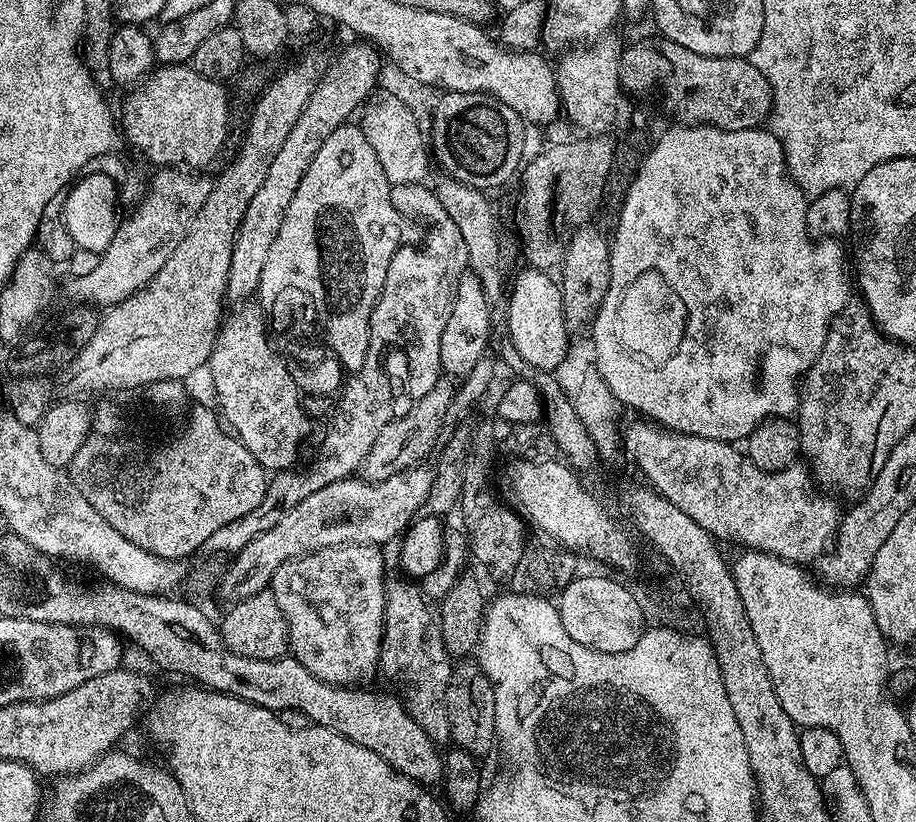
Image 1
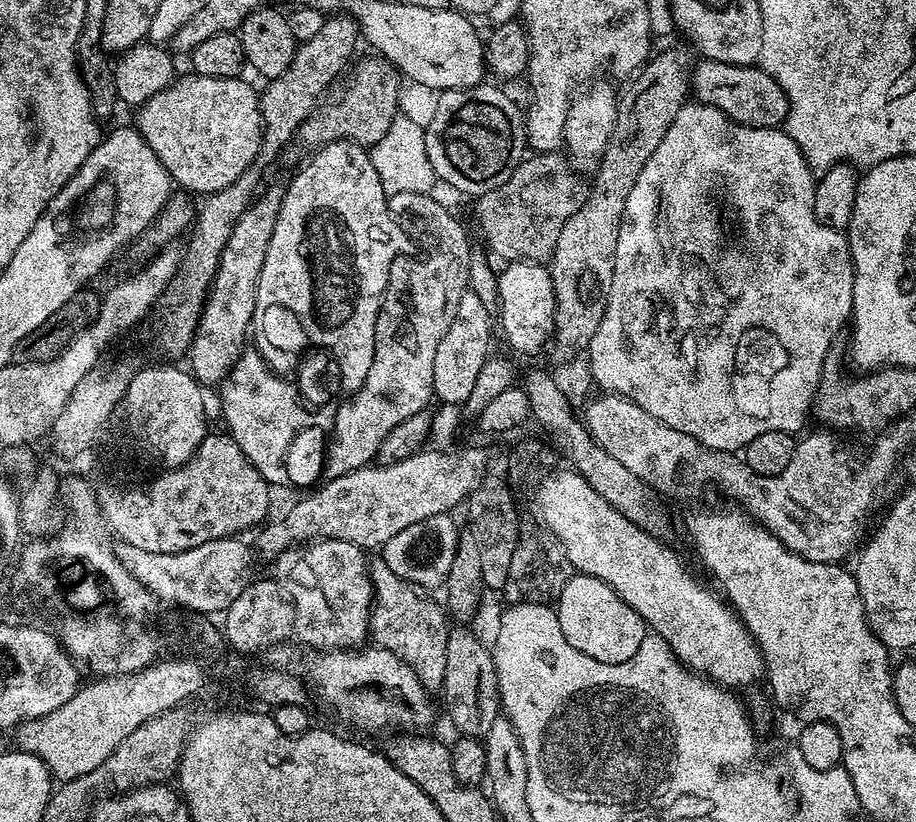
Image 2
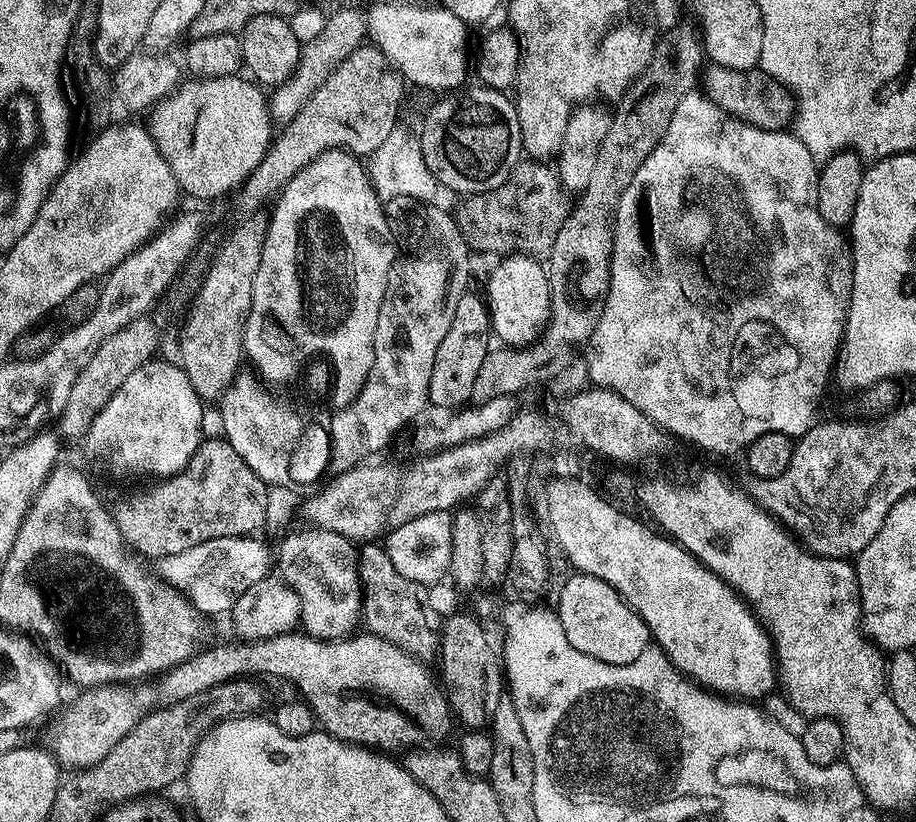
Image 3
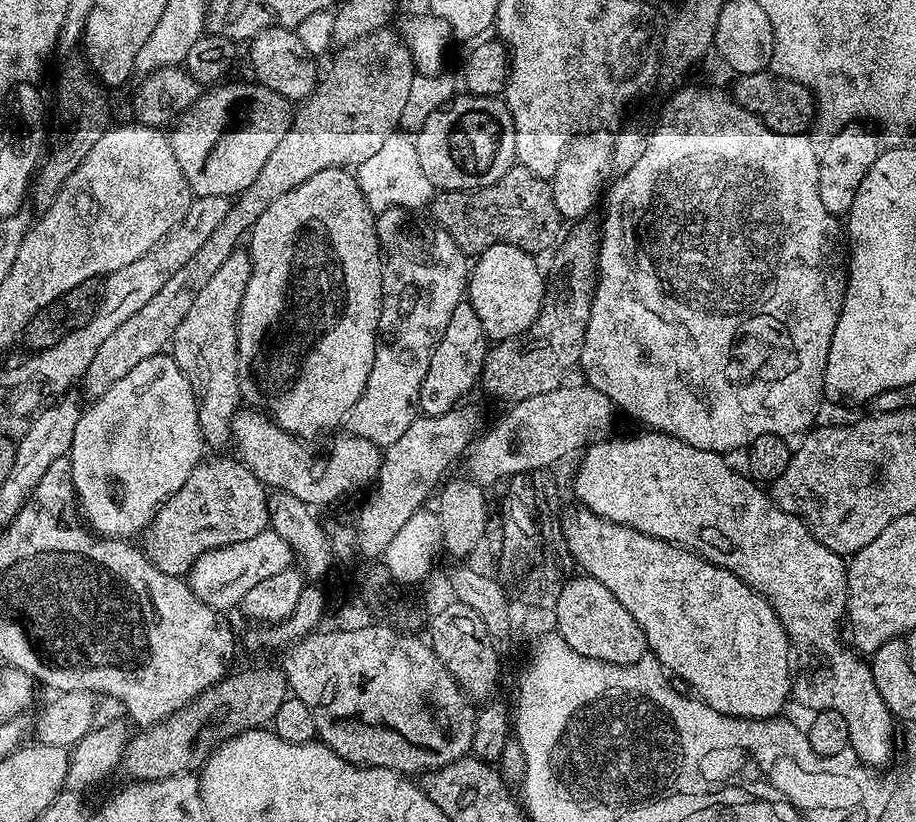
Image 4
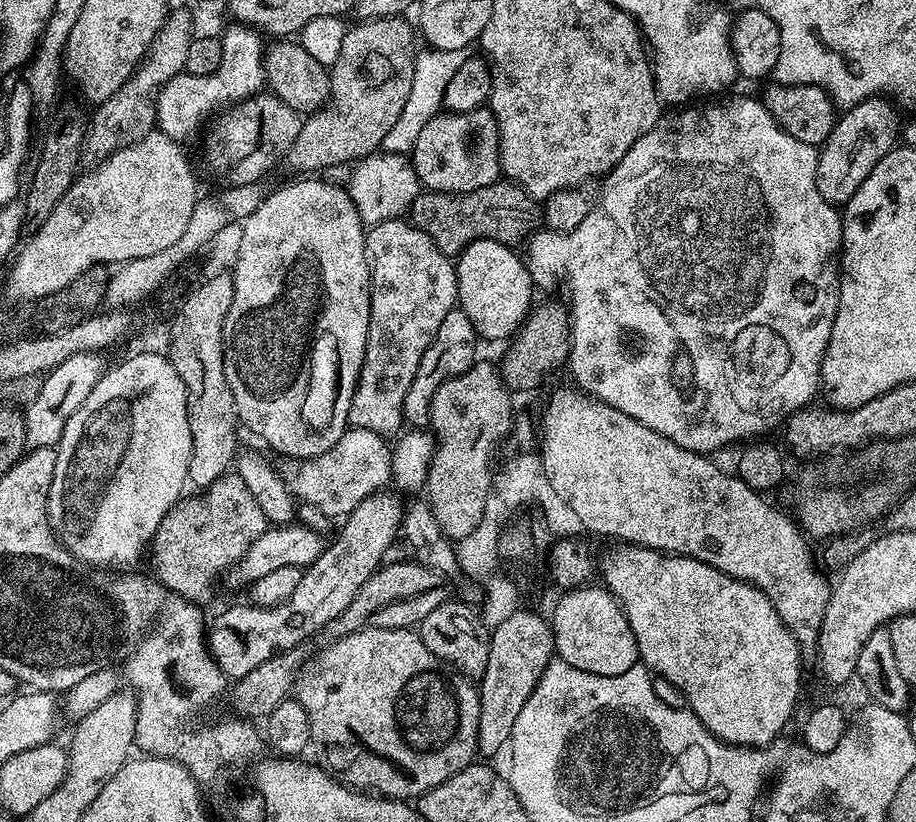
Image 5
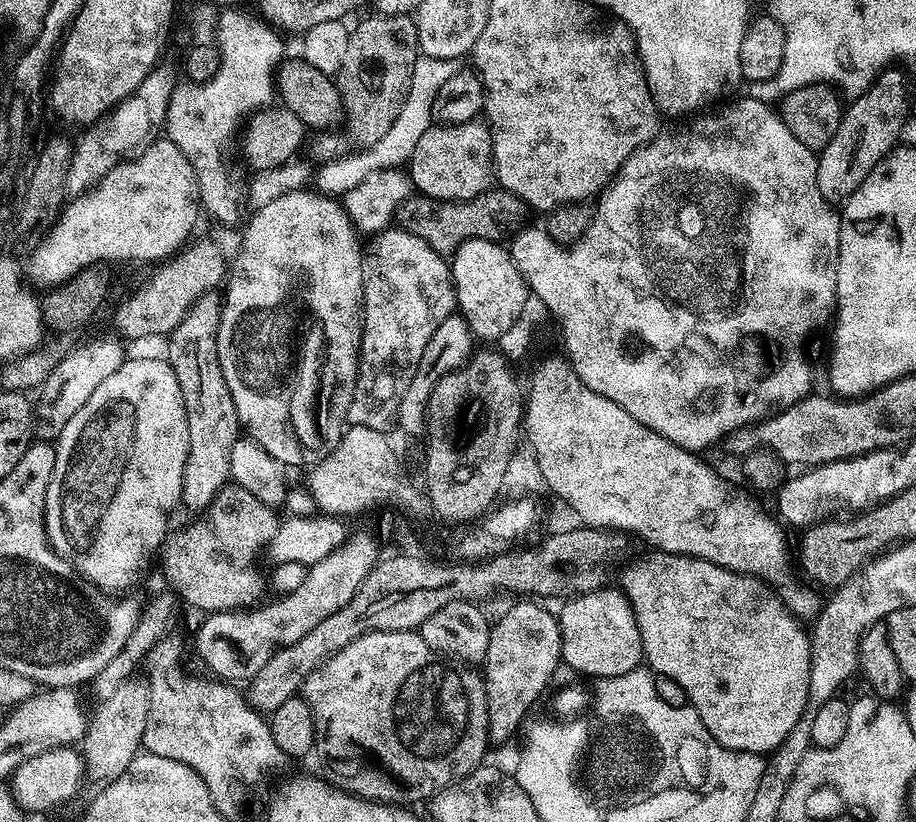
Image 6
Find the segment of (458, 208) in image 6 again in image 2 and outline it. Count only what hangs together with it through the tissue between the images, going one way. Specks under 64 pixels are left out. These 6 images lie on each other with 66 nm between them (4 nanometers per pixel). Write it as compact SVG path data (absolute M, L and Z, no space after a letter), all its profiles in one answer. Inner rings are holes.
M559 151L532 154L521 160L502 186L475 197L476 224L484 235L483 243L492 247L504 262L551 261L566 218L584 204L586 184L575 175L579 176Z

